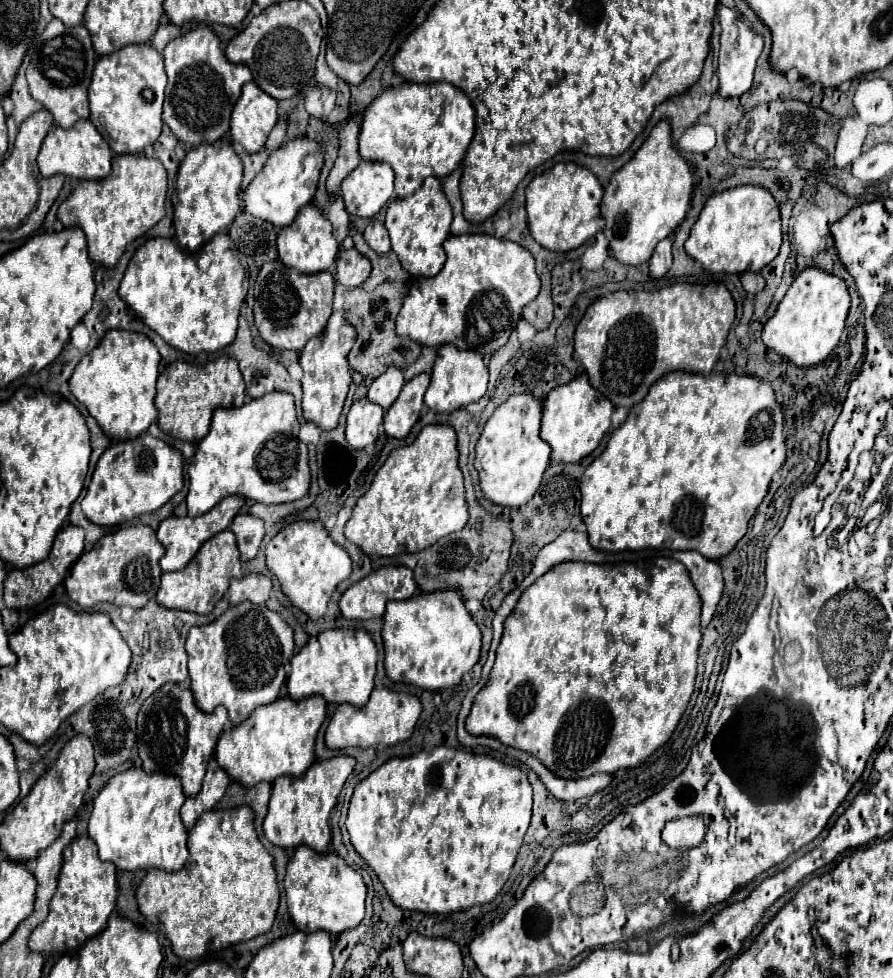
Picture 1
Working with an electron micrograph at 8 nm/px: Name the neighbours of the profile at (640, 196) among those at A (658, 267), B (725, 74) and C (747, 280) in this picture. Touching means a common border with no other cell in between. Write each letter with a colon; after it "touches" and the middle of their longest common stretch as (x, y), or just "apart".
A: touches (655, 246)
B: apart
C: apart

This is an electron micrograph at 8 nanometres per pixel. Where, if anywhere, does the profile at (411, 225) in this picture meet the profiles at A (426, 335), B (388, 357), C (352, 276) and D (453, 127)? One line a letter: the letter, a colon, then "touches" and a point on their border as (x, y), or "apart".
A: touches (443, 264)
B: touches (401, 264)
C: apart
D: touches (419, 186)

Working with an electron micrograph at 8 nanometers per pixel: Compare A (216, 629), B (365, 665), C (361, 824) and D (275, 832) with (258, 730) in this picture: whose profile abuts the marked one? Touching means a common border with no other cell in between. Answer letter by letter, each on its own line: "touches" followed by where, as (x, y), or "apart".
A: touches (255, 709)
B: touches (308, 696)
C: apart
D: touches (293, 774)

